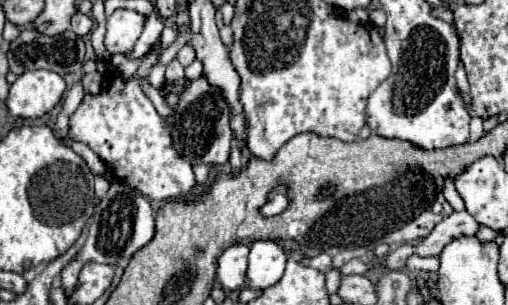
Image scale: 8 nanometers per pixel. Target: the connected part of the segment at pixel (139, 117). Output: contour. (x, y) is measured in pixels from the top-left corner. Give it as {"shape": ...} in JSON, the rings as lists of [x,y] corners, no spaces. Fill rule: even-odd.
{"shape":[[[150,51],[144,55],[132,77],[110,77],[100,93],[84,95],[80,107],[70,115],[68,137],[86,143],[94,153],[98,153],[118,181],[124,181],[148,199],[170,201],[192,191],[196,179],[192,165],[182,161],[178,151],[172,147],[172,119],[164,119],[142,89],[142,79],[150,75],[150,69],[158,59],[160,53]]]}

